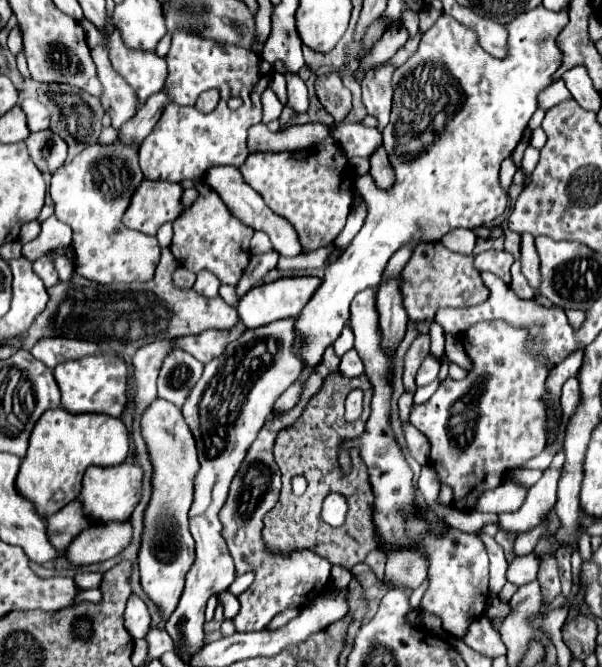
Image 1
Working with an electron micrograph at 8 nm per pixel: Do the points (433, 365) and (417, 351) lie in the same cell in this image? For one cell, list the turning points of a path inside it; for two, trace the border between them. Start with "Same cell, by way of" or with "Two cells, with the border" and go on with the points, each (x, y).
Two cells, with the border (418, 387), (415, 382), (417, 372), (419, 371), (419, 368), (421, 367), (423, 360), (425, 360), (425, 358), (430, 353)

